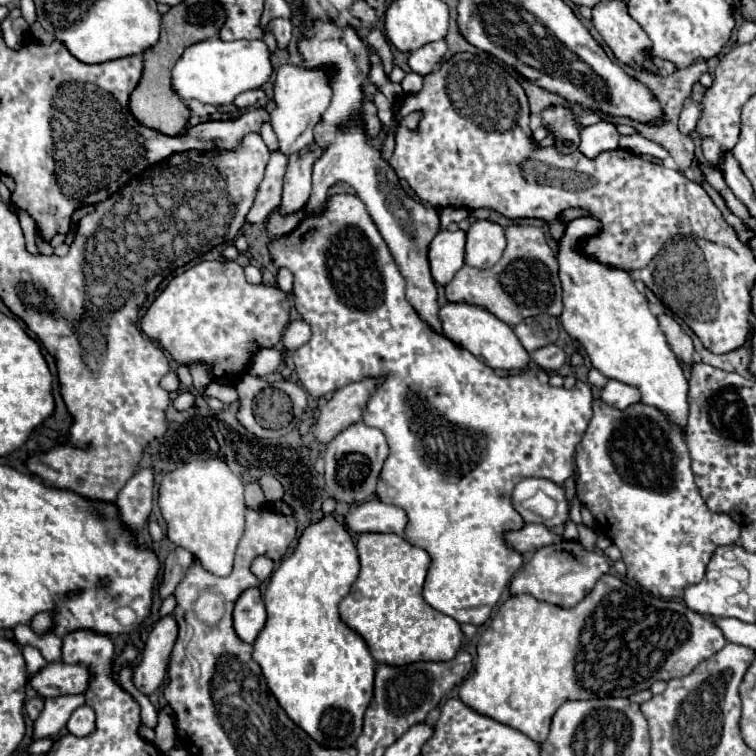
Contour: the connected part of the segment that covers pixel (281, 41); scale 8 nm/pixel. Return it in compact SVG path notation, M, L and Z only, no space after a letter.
M272 19L268 23L268 31L276 37L278 49L286 49L292 39L292 21L290 19Z

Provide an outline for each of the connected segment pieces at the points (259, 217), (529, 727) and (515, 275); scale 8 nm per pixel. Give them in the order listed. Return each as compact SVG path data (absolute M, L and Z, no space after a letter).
M274 153L268 161L264 181L260 183L256 201L246 217L248 223L264 223L270 213L274 213L282 203L282 175L280 175L280 159L286 159L282 153Z
M604 575L596 587L592 589L592 593L588 593L588 597L584 601L580 601L576 607L572 609L560 609L556 605L548 605L544 601L536 601L534 597L528 595L520 595L520 597L508 597L496 617L490 621L490 625L484 629L480 641L478 641L478 657L476 657L476 665L472 675L460 685L460 701L464 705L468 705L470 709L474 709L480 715L486 715L498 723L504 723L520 733L524 733L526 737L530 737L536 743L544 743L548 737L548 729L550 729L550 721L552 715L556 713L556 709L564 703L564 701L574 701L574 699L606 699L606 697L630 697L642 689L650 689L650 685L654 681L670 681L672 677L682 677L688 675L700 661L708 659L710 655L714 655L716 651L720 651L726 645L724 635L720 633L720 629L716 629L716 625L712 625L712 621L692 609L688 609L684 605L684 601L674 601L674 599L660 599L654 597L650 593L646 593L640 587L632 587L628 583L624 583L620 577L614 575Z
M510 225L510 227L506 227L506 243L508 245L504 249L502 259L492 269L472 269L470 265L464 265L454 275L454 279L444 287L448 301L484 307L486 311L490 311L500 321L504 321L512 327L522 323L528 317L536 317L536 315L542 315L542 313L558 317L562 313L562 285L560 285L560 279L558 279L556 249L548 241L546 233L538 227L532 227L532 225Z

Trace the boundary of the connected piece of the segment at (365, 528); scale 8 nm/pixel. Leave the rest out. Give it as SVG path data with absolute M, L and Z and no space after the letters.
M378 499L354 507L346 515L346 529L350 533L396 533L404 535L408 517L400 507L386 505Z

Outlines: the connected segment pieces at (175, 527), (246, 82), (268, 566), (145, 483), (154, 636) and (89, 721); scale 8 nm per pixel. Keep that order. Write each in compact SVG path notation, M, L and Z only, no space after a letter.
M200 459L166 473L160 491L158 507L168 525L168 539L178 547L200 557L202 565L216 573L228 575L236 545L244 533L244 485L228 465L220 459Z
M218 37L190 45L172 69L172 91L182 99L198 99L208 105L228 105L236 95L262 87L272 75L270 53L264 41L220 41Z
M270 561L270 563L254 563L254 565L252 565L252 573L254 573L260 581L266 581L266 579L270 577L272 569L274 569L274 563L272 563L272 561Z
M144 469L144 473L132 475L132 479L124 485L124 489L118 495L118 509L124 521L140 533L144 527L150 509L152 509L152 485L154 485L154 475L152 469Z
M174 615L160 617L158 623L154 623L154 627L146 639L148 647L144 643L142 661L134 669L134 677L132 677L132 681L140 693L150 695L162 683L176 637L178 637L178 623L176 623Z
M82 705L72 713L72 717L68 719L66 729L76 737L86 737L86 735L94 733L94 729L96 729L94 721L96 721L94 711L88 705Z

